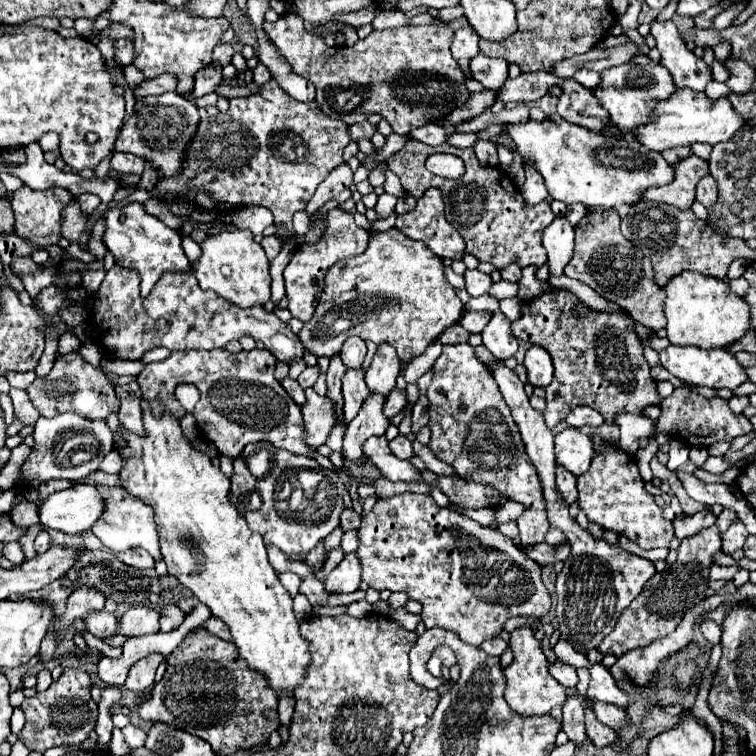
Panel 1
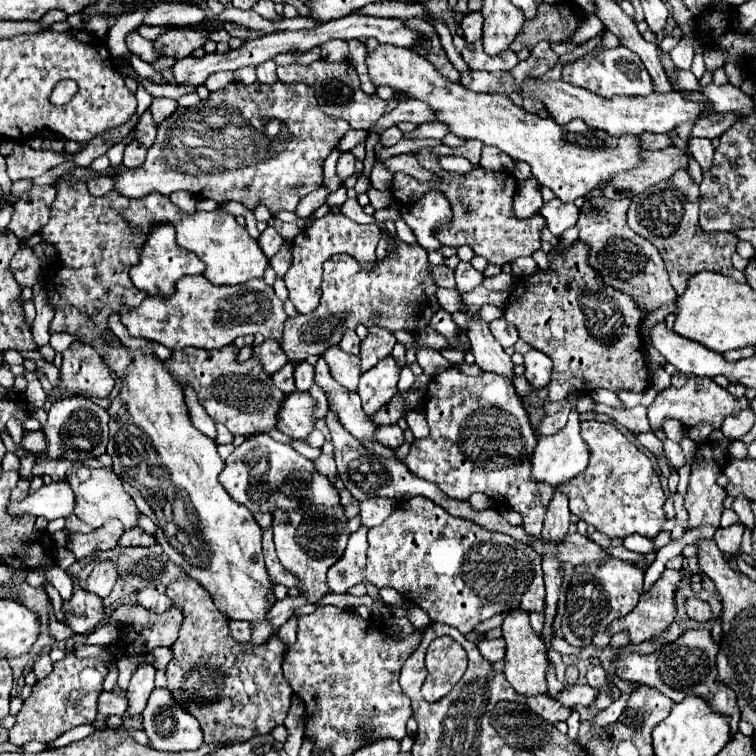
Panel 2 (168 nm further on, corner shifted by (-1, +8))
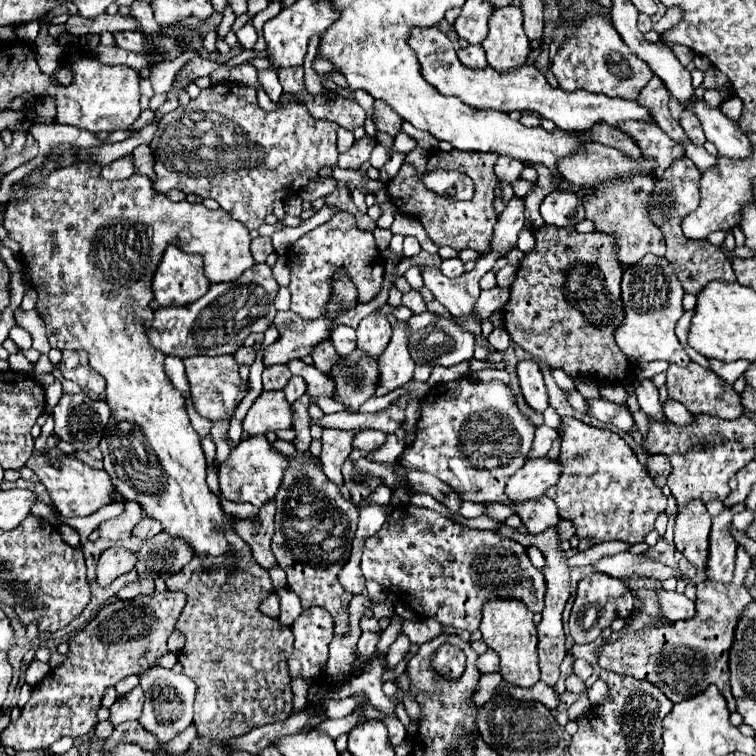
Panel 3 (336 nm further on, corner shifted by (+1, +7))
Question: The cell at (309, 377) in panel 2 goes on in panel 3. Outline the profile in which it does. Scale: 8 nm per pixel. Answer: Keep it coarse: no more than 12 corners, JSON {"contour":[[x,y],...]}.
{"contour":[[292,376],[284,388],[288,402],[306,394],[306,382]]}

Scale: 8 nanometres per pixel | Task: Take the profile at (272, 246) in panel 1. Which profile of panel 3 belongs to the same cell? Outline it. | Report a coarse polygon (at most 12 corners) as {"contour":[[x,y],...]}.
{"contour":[[258,236],[252,240],[252,256],[266,262],[274,252],[272,238]]}

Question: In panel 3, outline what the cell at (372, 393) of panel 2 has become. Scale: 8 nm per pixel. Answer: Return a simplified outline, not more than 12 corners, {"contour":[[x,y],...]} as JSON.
{"contour":[[406,322],[378,358],[374,396],[386,396],[412,380]]}

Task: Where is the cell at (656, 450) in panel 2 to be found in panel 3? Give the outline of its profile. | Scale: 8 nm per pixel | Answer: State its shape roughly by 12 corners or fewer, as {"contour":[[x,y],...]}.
{"contour":[[604,398],[590,400],[590,416],[624,432],[634,430],[626,406]]}

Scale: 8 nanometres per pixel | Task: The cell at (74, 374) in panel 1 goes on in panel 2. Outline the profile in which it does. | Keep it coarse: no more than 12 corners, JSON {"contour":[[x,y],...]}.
{"contour":[[74,341],[62,353],[54,399],[108,397],[114,377],[102,357]]}

